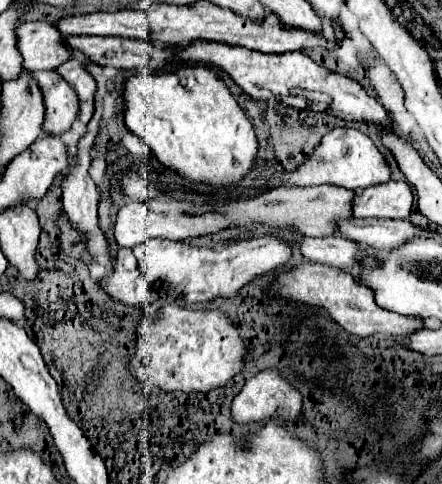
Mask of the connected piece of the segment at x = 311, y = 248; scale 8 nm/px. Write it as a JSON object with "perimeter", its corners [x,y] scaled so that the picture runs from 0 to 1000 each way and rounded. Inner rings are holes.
{"perimeter":[[[729,488],[729,492],[683,492],[679,521],[701,541],[742,545],[769,558],[792,558],[805,541],[801,529],[810,521],[810,504],[783,496],[774,488]]]}

